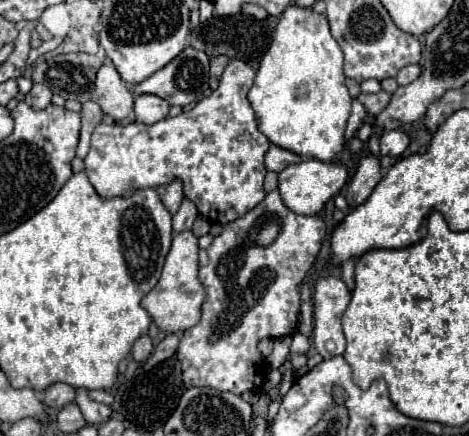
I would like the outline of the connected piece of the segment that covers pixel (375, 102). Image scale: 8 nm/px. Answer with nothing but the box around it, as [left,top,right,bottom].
[359,90,391,116]

